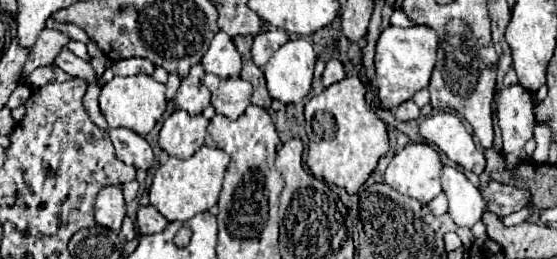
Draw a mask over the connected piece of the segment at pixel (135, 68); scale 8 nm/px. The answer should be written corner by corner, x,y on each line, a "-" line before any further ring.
127,58
127,60
119,60
111,66
111,70
117,76
131,76
131,74
153,74
155,66
153,62
149,62
147,58

